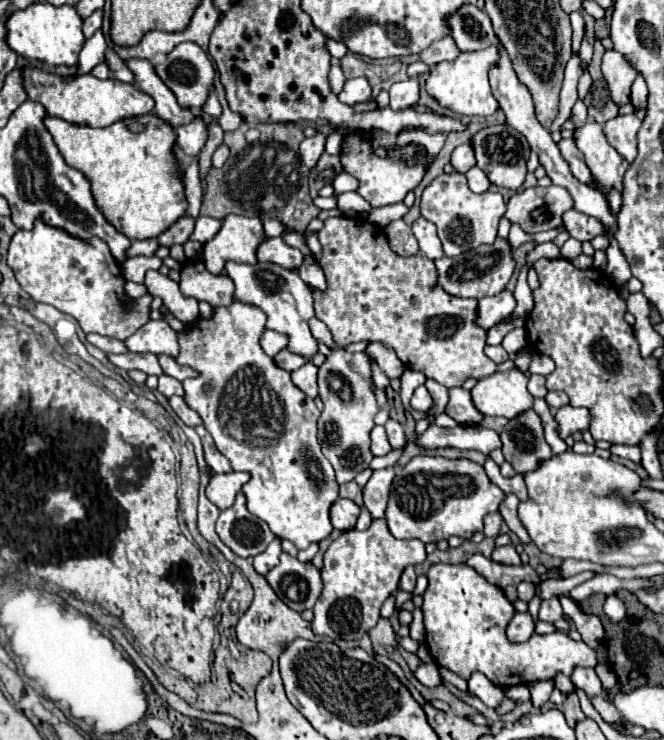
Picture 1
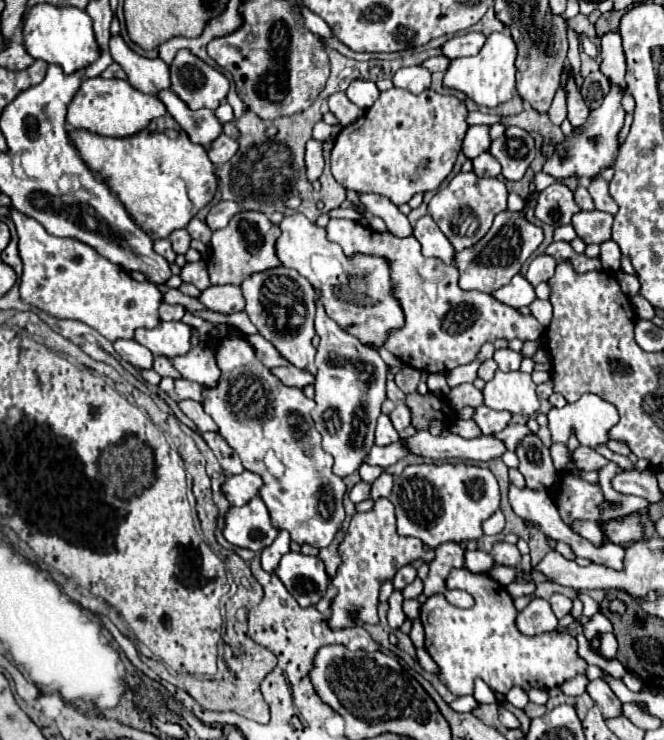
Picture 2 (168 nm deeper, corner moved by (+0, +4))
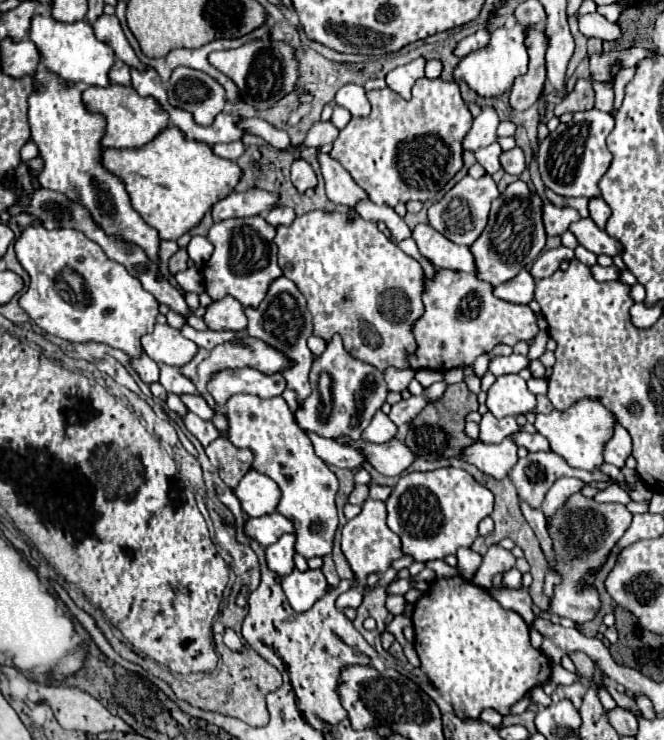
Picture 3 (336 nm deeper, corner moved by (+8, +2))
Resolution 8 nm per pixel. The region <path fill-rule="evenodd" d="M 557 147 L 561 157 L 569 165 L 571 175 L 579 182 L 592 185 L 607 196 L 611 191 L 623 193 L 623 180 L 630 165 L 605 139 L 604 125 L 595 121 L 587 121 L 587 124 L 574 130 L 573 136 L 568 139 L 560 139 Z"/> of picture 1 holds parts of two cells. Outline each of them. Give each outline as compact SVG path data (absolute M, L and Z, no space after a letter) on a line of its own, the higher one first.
M595 121L574 130L577 148L591 172L591 185L608 196L611 191L623 193L628 162L620 156L604 136L604 125Z
M574 136L568 139L560 139L557 143L560 155L567 162L571 169L571 175L579 182L591 185L591 172L587 167L583 154L577 148Z

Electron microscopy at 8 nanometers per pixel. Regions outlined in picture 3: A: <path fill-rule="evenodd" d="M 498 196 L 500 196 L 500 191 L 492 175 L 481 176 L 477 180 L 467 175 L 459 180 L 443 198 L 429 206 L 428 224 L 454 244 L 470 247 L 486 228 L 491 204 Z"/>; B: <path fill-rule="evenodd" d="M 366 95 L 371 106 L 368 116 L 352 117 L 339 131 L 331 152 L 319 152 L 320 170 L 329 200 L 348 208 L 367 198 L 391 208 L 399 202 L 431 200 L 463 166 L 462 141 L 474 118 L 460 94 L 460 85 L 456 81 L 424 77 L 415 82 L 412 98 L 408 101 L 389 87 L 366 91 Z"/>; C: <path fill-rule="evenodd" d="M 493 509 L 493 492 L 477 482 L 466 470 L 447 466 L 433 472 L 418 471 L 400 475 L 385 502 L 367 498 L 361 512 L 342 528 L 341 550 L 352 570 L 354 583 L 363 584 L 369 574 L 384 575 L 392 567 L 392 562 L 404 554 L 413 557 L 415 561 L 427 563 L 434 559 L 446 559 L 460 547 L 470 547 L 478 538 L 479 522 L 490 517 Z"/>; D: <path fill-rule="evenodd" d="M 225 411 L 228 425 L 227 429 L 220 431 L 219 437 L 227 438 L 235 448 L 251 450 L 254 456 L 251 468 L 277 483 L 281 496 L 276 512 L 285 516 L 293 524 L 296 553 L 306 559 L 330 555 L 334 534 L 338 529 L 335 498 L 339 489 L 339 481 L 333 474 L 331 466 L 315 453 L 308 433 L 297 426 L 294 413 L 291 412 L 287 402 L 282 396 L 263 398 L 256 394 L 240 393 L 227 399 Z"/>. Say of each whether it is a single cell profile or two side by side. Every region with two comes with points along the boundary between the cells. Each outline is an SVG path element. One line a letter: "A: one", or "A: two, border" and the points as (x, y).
A: one
B: two, border (327, 154), (346, 171), (368, 197)
C: two, border (384, 502), (386, 525), (399, 538), (404, 553)
D: one

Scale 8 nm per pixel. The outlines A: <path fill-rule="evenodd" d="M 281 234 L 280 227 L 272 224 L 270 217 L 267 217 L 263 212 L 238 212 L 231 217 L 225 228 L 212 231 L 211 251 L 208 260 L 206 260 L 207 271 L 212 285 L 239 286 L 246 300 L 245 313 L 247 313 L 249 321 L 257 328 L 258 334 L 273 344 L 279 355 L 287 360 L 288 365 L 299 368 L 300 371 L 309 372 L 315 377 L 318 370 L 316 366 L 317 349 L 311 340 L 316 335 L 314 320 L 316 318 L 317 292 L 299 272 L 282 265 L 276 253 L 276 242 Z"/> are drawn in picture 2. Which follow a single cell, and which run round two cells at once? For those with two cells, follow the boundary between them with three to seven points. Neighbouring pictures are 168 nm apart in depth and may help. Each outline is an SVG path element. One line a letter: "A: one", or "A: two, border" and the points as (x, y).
A: two, border (281, 265), (251, 275), (240, 284), (240, 287)

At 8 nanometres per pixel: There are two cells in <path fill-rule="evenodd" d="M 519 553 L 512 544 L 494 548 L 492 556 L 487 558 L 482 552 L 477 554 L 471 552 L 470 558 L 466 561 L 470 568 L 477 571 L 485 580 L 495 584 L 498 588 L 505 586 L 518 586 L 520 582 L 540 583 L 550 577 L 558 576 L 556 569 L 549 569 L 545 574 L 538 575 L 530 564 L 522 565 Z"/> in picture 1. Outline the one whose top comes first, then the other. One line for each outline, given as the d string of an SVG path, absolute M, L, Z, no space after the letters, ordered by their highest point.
M507 544L506 546L501 546L499 548L494 548L492 556L490 559L493 559L494 562L501 564L507 564L510 566L520 566L522 565L521 558L519 558L519 553L514 548L512 544Z
M477 551L477 554L471 552L470 558L466 561L470 568L477 571L477 574L483 576L485 580L495 584L498 588L505 588L505 586L518 586L520 582L540 583L550 577L558 576L556 569L549 569L545 574L538 575L534 568L527 565L510 566L494 562L493 559L487 558L482 552Z

